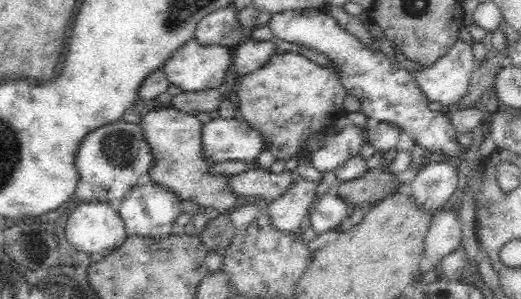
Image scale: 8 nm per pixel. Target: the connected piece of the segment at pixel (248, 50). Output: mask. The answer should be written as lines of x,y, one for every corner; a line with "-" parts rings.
247,36
244,42
234,46
231,69
234,76
244,76
247,72
260,68
272,56
281,53
274,40
257,42

